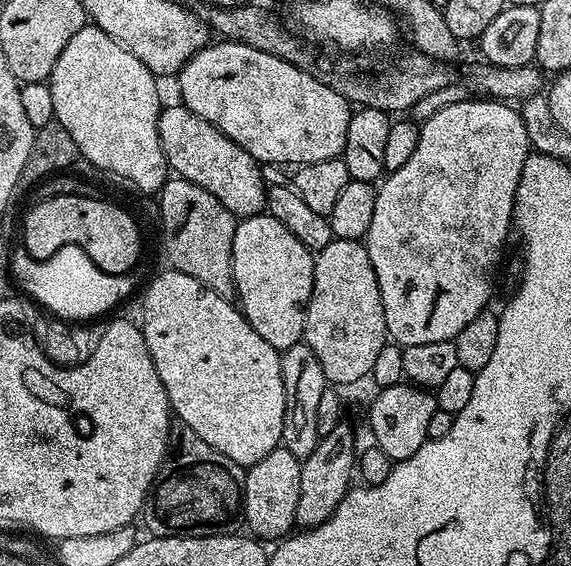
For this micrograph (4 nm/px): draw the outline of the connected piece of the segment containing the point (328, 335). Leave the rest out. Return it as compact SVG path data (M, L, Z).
M333 239L330 246L315 253L314 286L312 297L306 310L303 343L314 350L314 358L322 366L325 381L332 386L340 384L356 384L360 379L371 377L374 362L382 351L382 346L389 339L386 326L386 314L382 310L382 294L378 290L378 282L374 274L374 266L370 262L367 243L358 240Z

